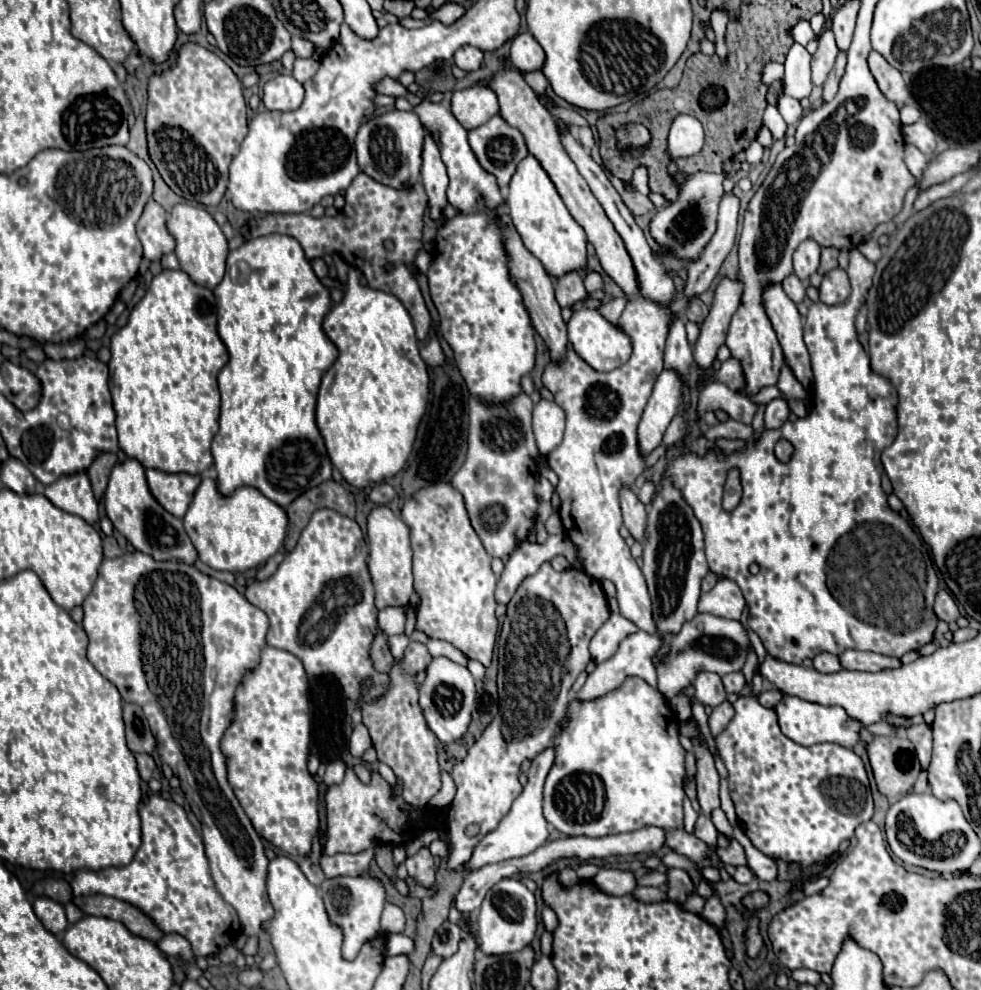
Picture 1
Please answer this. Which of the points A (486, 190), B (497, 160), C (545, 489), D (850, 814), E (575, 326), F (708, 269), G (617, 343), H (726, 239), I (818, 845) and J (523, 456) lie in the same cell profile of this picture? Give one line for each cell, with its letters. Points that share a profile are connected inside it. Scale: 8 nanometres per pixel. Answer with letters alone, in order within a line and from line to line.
A
B
C
D I
E G
F H
J

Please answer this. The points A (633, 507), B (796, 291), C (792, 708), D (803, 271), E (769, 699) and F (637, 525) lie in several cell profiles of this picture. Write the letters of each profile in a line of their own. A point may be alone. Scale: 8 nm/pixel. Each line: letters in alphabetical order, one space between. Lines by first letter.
A F
B
C
D
E

